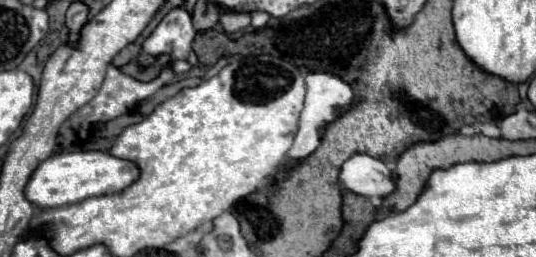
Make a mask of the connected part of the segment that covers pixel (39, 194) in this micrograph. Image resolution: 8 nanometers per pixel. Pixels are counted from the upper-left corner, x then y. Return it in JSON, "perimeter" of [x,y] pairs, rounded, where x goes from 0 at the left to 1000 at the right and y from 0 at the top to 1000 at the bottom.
{"perimeter":[[[146,588],[146,595],[112,595],[90,611],[63,665],[56,712],[49,720],[49,774],[75,805],[116,805],[131,790],[157,782],[179,759],[224,751],[261,689],[261,650],[239,619],[213,611],[194,588]]]}

